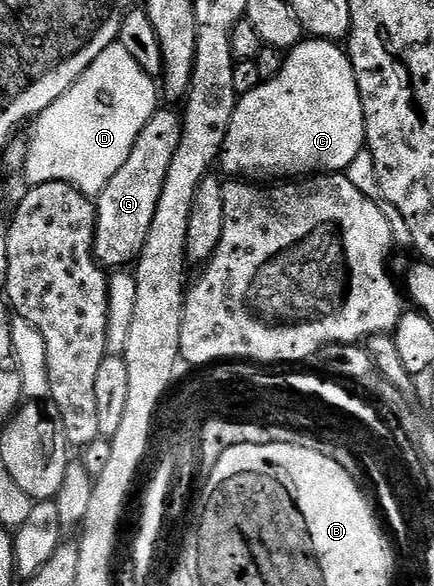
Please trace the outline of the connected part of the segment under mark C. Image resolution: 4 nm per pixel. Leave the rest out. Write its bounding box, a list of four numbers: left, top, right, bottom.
[221,38,367,177]

